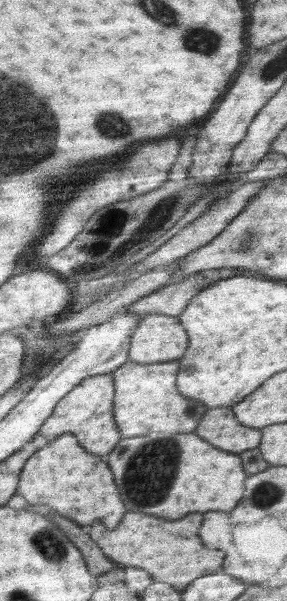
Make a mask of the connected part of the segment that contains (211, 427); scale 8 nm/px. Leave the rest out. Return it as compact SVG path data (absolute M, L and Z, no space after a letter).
M225 405L205 412L194 433L212 446L235 454L258 448L262 440L261 429L242 425L232 407Z

